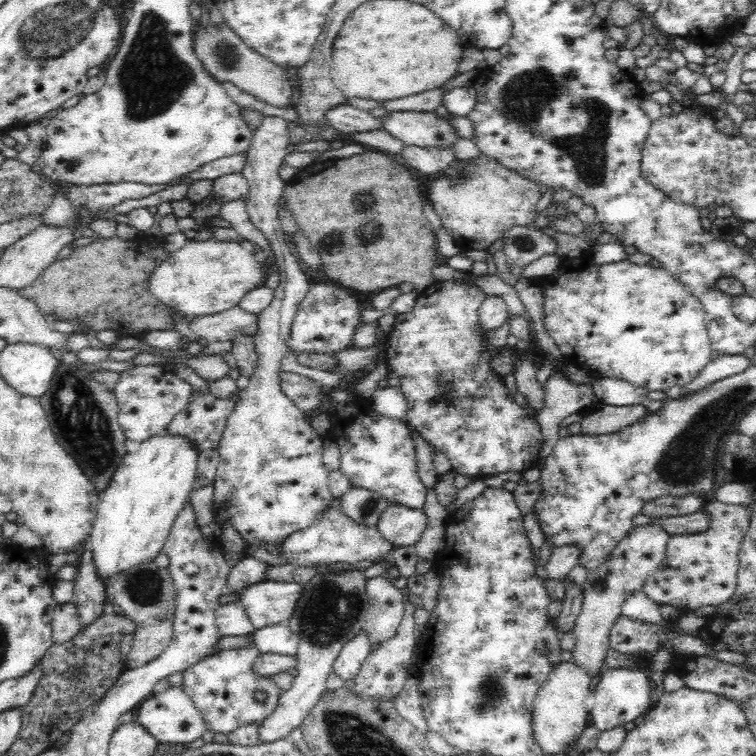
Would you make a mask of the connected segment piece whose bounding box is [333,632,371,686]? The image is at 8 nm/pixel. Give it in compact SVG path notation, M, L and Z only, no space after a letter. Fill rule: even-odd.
M364 632L347 642L333 662L334 675L350 686L359 675L363 662L371 653L368 637Z

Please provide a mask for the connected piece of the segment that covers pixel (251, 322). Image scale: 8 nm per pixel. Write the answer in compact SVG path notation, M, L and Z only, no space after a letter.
M237 305L219 314L193 317L189 327L204 343L232 340L242 335L254 338L258 332L259 315L248 313Z

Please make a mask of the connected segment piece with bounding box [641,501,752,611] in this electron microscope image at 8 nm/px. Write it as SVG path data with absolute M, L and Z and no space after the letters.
M712 502L704 506L704 513L712 519L711 527L705 533L689 535L671 535L667 542L664 560L649 574L641 590L648 598L658 604L670 604L682 610L687 608L694 611L697 608L711 605L716 606L728 602L737 589L739 550L742 539L750 528L752 509L742 505L724 504Z

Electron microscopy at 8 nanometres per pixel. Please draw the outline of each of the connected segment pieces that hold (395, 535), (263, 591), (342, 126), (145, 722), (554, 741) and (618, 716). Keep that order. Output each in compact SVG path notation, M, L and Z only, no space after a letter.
M402 504L388 505L380 516L380 534L393 546L412 546L427 526L426 514Z
M264 580L240 591L239 602L244 607L251 623L257 630L265 626L285 624L293 615L297 602L303 593L303 585L296 582Z
M350 104L334 107L326 114L327 123L346 134L384 129L381 119L374 117L368 111L352 107Z
M168 687L162 694L150 696L135 709L135 721L138 722L153 738L160 743L180 745L201 738L207 730L206 722L196 711L190 697L180 687Z
M573 662L555 666L546 682L536 692L532 710L532 733L534 741L541 747L544 755L557 755L566 752L580 738L586 726L584 698L590 690L590 675Z
M609 669L600 674L596 684L594 698L596 704L592 708L592 724L605 732L617 727L623 727L628 722L639 721L650 710L650 686L646 674L638 669Z

